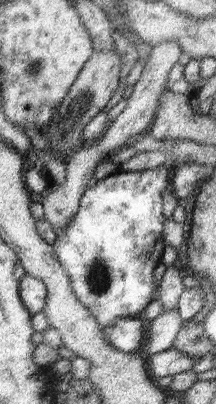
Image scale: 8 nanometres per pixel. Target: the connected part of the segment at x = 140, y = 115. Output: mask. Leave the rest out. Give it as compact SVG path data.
M162 42L158 46L153 46L149 59L144 64L141 77L135 83L131 96L127 98L128 103L124 111L116 120L110 122L102 137L92 143L85 142L72 156L68 156L68 160L65 161L66 182L58 188L49 187L39 198L36 198L42 203L45 219L50 222L57 235L65 232L71 218L78 212L83 192L88 188L88 180L93 177L95 167L115 152L129 146L135 141L136 136L141 134L152 121L154 122L156 112L160 108L159 96L164 86L166 86L168 73L178 63L182 53L180 46L174 42Z

